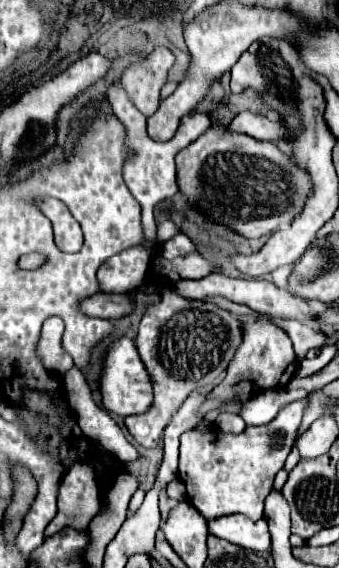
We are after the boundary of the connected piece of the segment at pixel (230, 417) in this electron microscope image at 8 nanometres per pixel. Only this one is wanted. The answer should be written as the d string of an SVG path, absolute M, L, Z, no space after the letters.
M222 412L216 418L216 424L222 428L222 432L244 432L246 424L238 414L232 412Z

